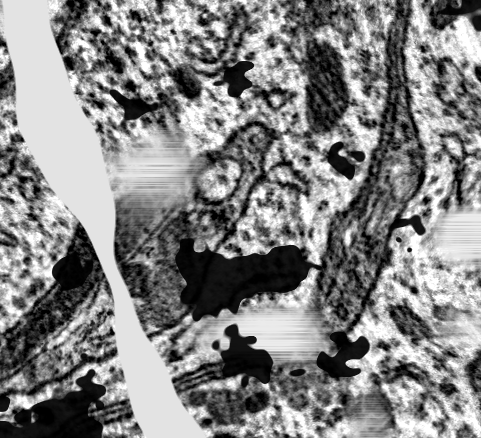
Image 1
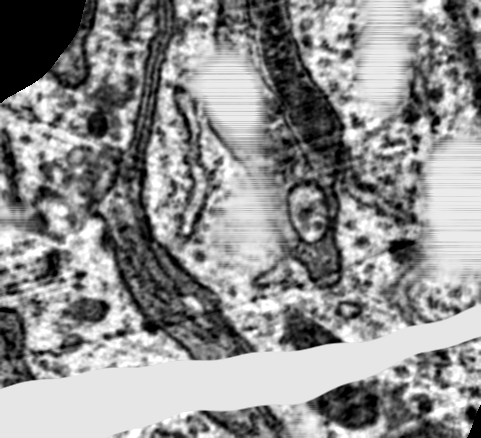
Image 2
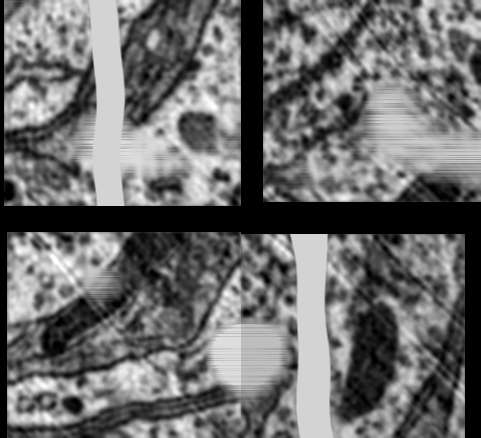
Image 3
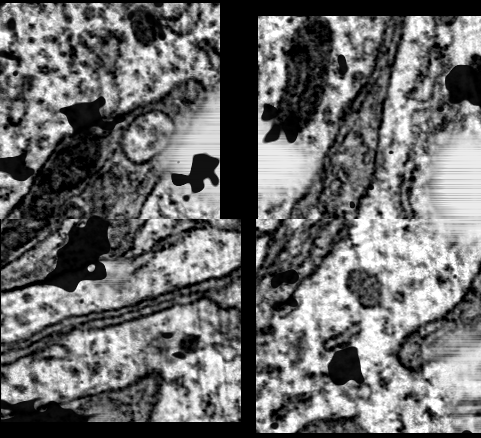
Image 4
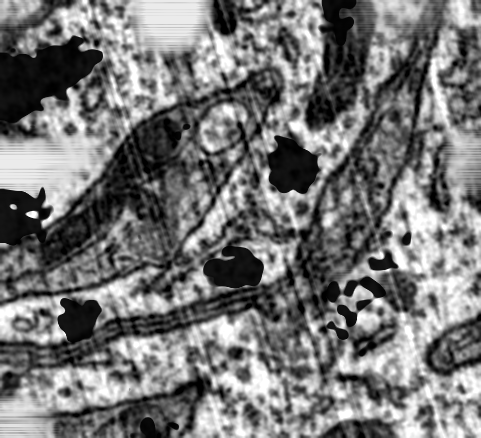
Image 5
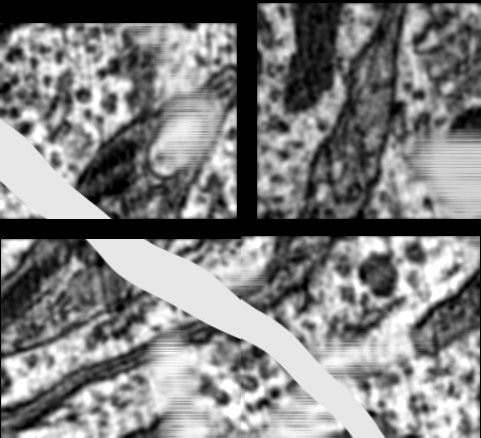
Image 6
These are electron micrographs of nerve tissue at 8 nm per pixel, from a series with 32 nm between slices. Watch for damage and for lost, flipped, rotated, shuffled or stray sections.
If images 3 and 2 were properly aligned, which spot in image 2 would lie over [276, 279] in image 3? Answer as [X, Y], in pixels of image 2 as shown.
[431, 356]

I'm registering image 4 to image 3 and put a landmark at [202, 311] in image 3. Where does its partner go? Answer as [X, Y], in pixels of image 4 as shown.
[140, 222]

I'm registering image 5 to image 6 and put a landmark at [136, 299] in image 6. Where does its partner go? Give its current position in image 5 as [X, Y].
[183, 256]

